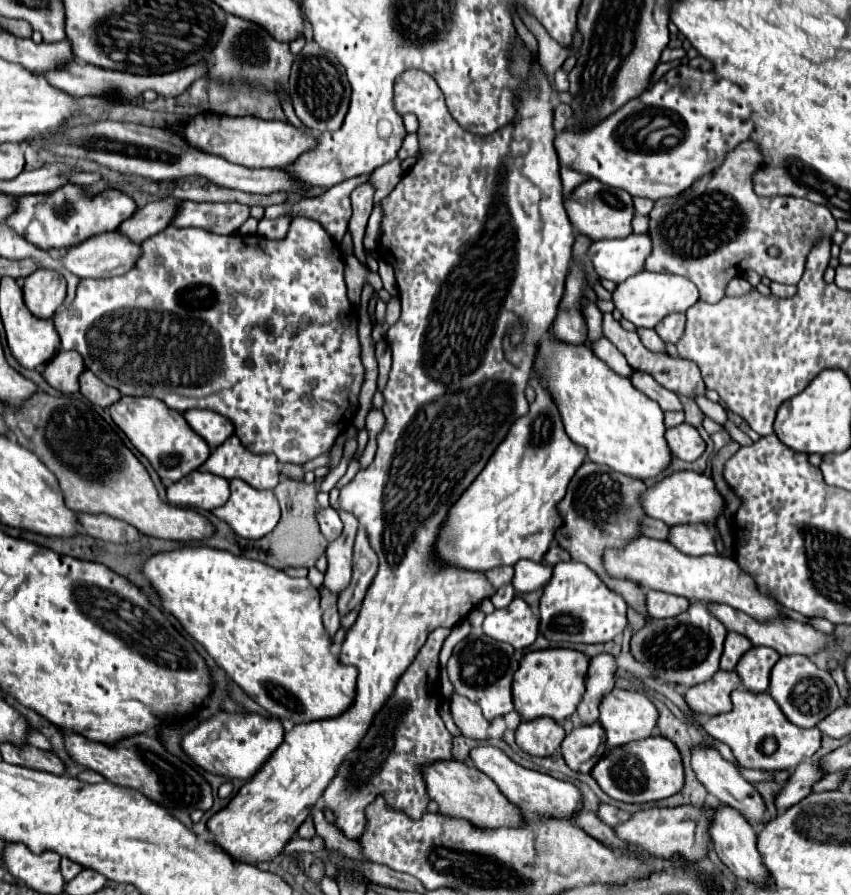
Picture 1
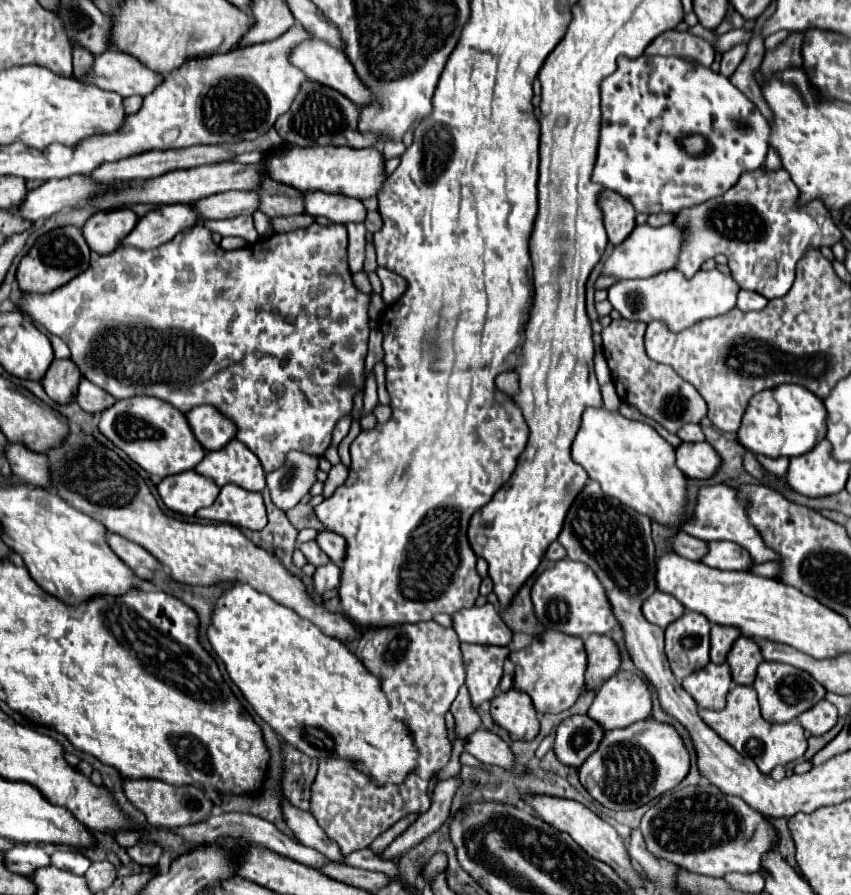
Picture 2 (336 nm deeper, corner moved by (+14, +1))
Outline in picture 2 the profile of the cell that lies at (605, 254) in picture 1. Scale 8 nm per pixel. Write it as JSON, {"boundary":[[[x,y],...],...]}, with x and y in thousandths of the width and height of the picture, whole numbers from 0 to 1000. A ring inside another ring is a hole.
{"boundary":[[[749,251],[730,274],[723,274],[720,283],[709,294],[706,307],[718,307],[723,312],[756,312],[791,301],[796,294],[800,269],[803,269],[803,260],[793,251],[779,251],[779,254]]]}

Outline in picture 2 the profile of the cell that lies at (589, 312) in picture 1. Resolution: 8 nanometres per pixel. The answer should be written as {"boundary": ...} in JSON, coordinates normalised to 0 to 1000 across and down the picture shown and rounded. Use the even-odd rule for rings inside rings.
{"boundary":[[[699,390],[699,419],[704,423],[704,428],[713,428],[718,426],[718,417],[716,417],[716,410],[713,410],[713,403],[709,399],[709,394],[704,390]]]}

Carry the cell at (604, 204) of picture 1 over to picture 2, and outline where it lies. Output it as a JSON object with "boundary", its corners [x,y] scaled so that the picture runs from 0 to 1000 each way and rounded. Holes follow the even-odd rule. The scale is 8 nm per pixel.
{"boundary":[[[706,213],[702,229],[709,238],[709,251],[713,265],[720,274],[727,274],[746,254],[746,234],[730,218],[718,213]]]}

